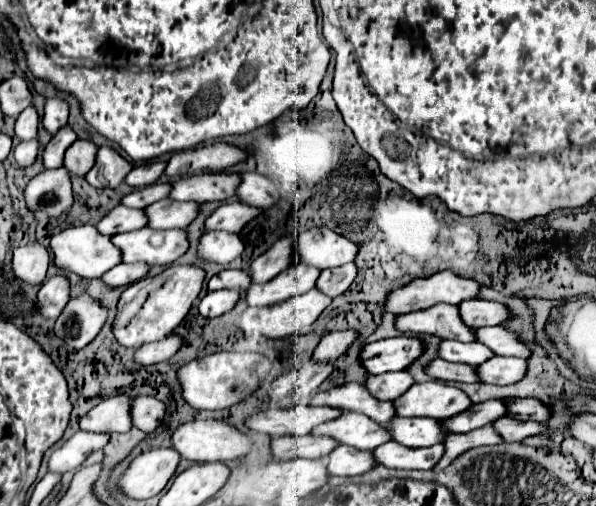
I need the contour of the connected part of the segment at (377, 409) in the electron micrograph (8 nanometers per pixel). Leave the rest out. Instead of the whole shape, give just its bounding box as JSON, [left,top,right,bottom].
[310,382,396,424]

